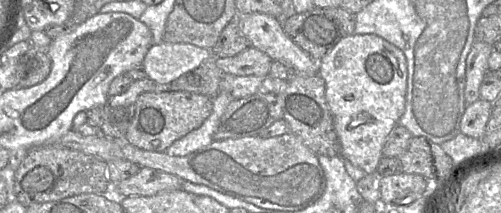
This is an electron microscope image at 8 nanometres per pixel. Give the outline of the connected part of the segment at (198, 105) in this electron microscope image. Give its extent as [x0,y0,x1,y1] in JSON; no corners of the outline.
[125,91,212,152]

